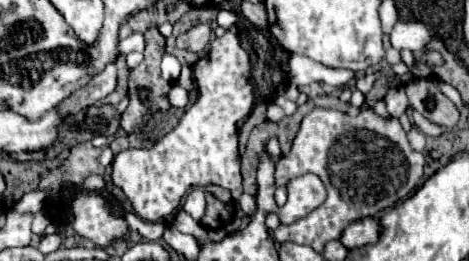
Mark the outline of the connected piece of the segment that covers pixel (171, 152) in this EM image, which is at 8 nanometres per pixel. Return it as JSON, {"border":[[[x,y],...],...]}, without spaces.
{"border":[[[227,30],[221,38],[211,42],[209,54],[193,68],[199,100],[187,108],[179,126],[163,136],[153,148],[119,152],[113,162],[113,184],[125,192],[135,214],[149,222],[159,222],[175,214],[181,198],[191,186],[223,186],[231,190],[235,206],[243,194],[237,122],[245,120],[255,104],[249,54],[241,48],[237,34]]]}

